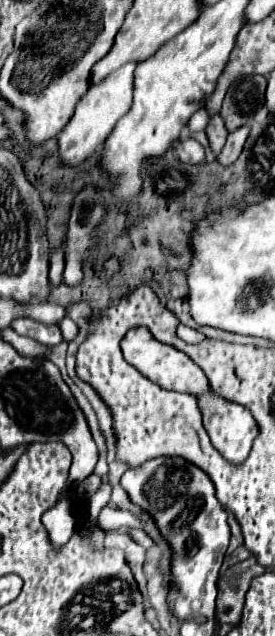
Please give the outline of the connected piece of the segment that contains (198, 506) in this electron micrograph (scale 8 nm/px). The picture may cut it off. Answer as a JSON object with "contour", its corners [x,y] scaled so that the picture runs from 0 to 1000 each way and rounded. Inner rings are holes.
{"contour":[[[589,717],[538,723],[502,736],[465,736],[436,752],[436,764],[495,796],[524,799],[560,814],[567,830],[618,858],[625,912],[604,937],[618,965],[647,975],[727,969],[771,972],[793,934],[793,896],[829,862],[836,827],[829,808],[793,789],[756,745],[662,720]]]}

